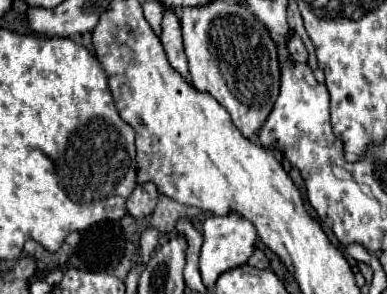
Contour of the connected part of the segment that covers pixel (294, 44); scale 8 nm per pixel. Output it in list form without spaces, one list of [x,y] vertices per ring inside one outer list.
[[[291,35],[289,43],[287,43],[287,49],[289,49],[291,57],[293,57],[297,63],[307,63],[307,49],[305,49],[305,45],[303,45],[301,37]]]

